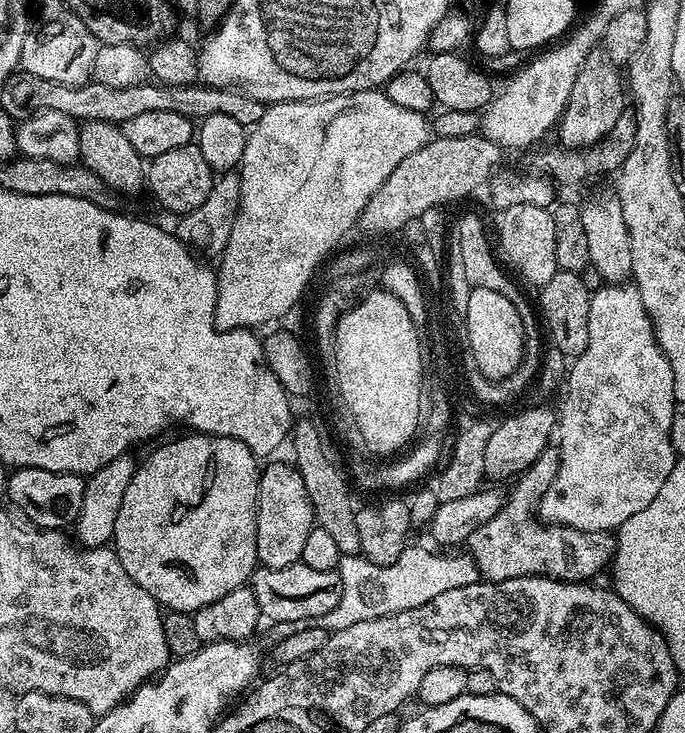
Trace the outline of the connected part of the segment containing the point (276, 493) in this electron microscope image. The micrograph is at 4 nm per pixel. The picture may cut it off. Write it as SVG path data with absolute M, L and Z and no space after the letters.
M291 463L272 464L260 474L260 495L256 497L256 559L265 568L297 563L314 517L306 486Z

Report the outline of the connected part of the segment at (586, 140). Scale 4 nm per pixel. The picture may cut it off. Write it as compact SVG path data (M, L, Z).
M602 50L591 52L574 78L574 90L570 90L570 99L566 110L560 115L558 133L559 143L565 148L590 148L600 143L606 134L610 134L614 122L626 110L626 84L621 69Z

